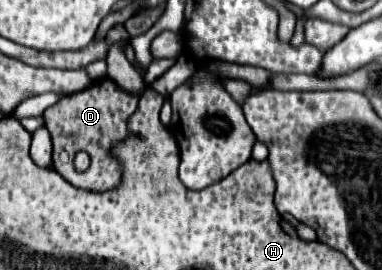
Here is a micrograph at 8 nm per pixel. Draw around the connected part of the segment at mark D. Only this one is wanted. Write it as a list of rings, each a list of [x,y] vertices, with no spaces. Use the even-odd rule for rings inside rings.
[[[103,78],[103,80],[95,80],[89,88],[69,94],[65,96],[59,104],[51,106],[43,118],[45,118],[45,126],[51,132],[53,138],[53,168],[73,186],[77,188],[85,188],[85,190],[113,190],[121,184],[121,162],[111,154],[111,148],[119,142],[123,142],[125,138],[129,138],[129,128],[127,128],[127,120],[129,116],[135,112],[139,102],[139,96],[123,90],[119,84],[111,82],[111,78]],[[77,152],[87,152],[91,156],[91,166],[85,172],[77,172],[73,166],[73,158]]]

